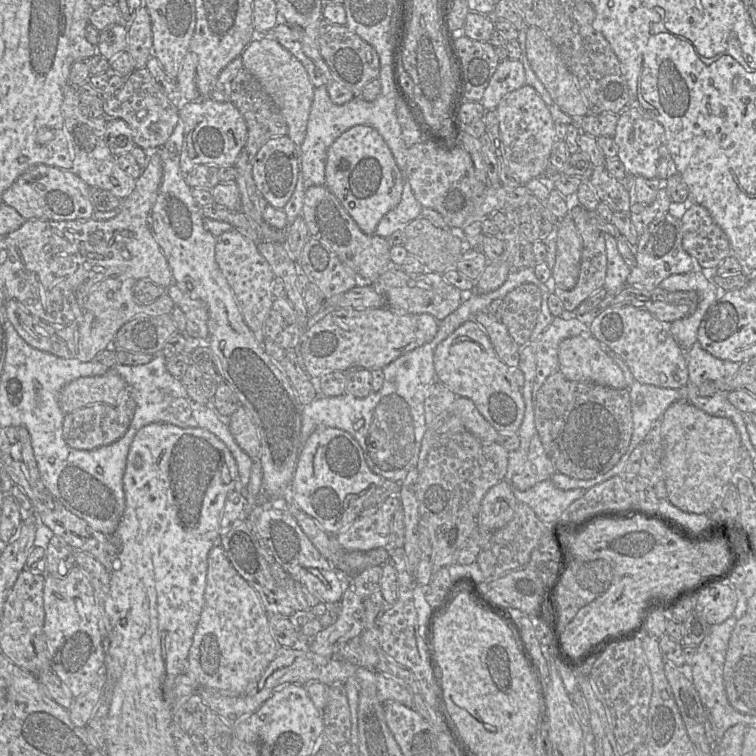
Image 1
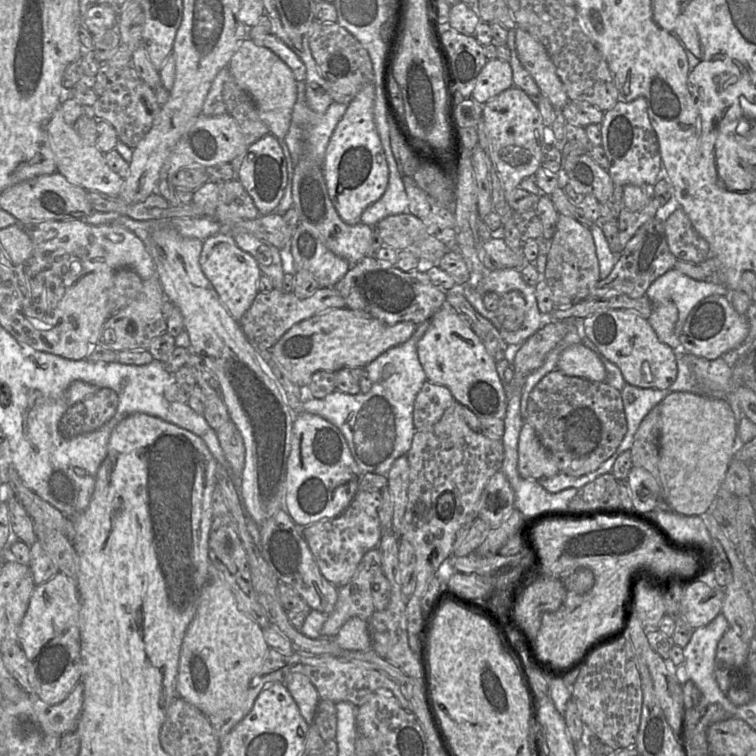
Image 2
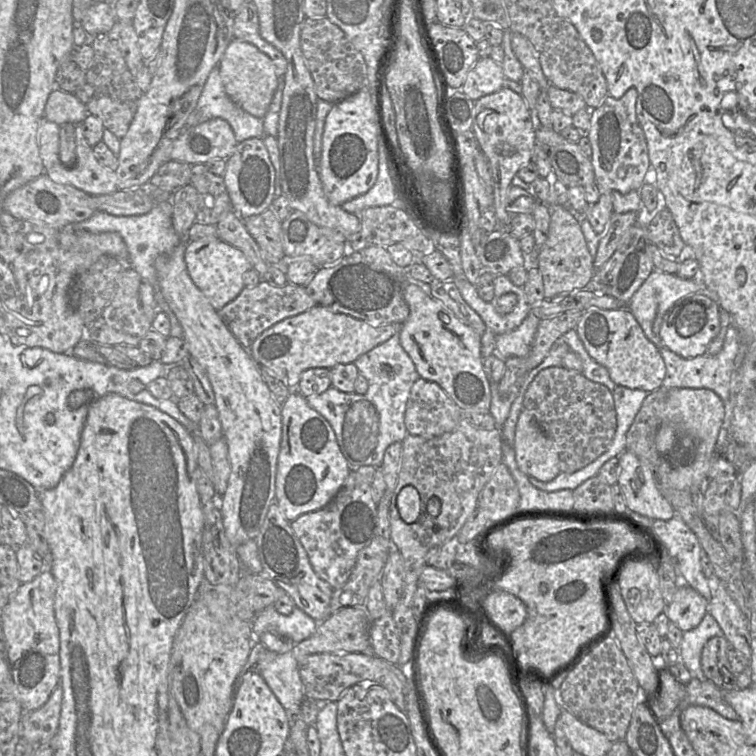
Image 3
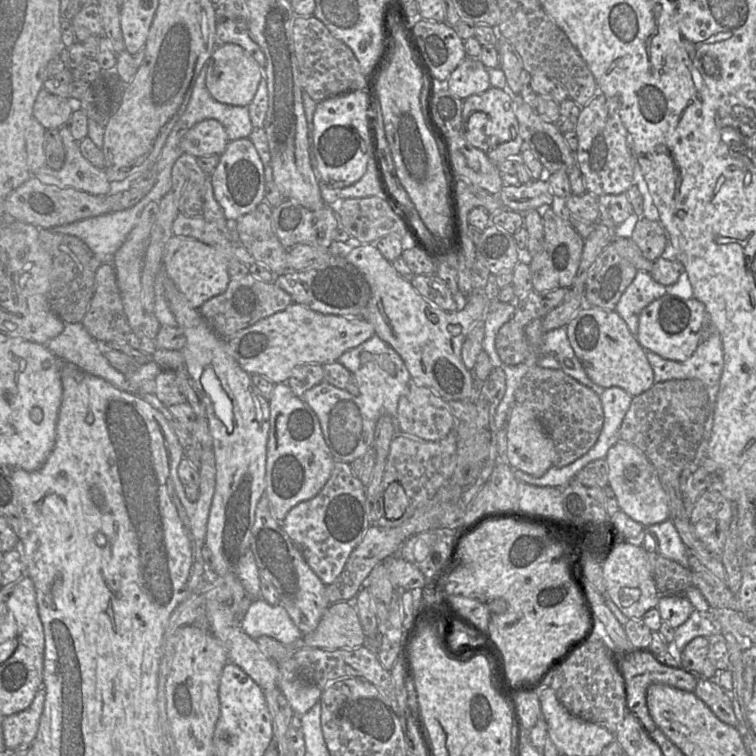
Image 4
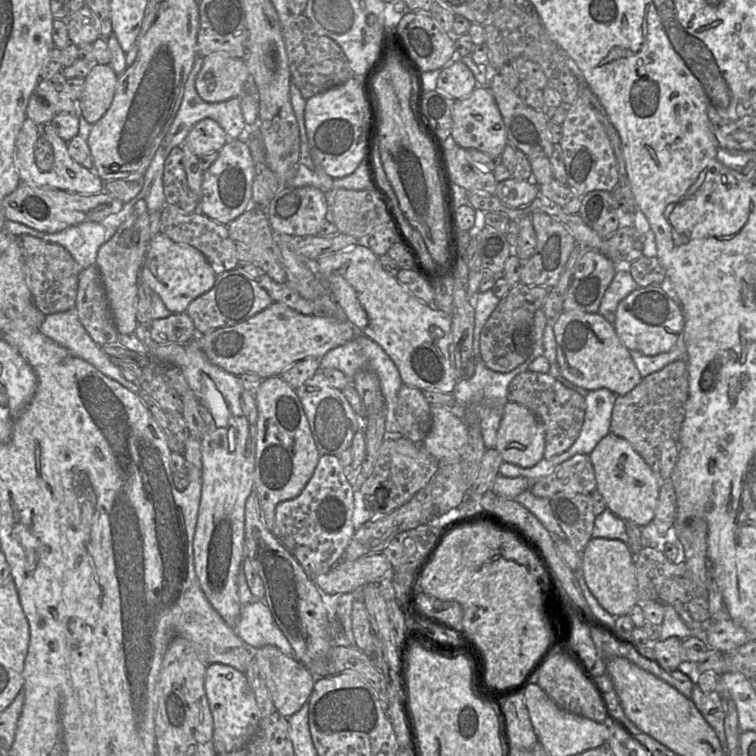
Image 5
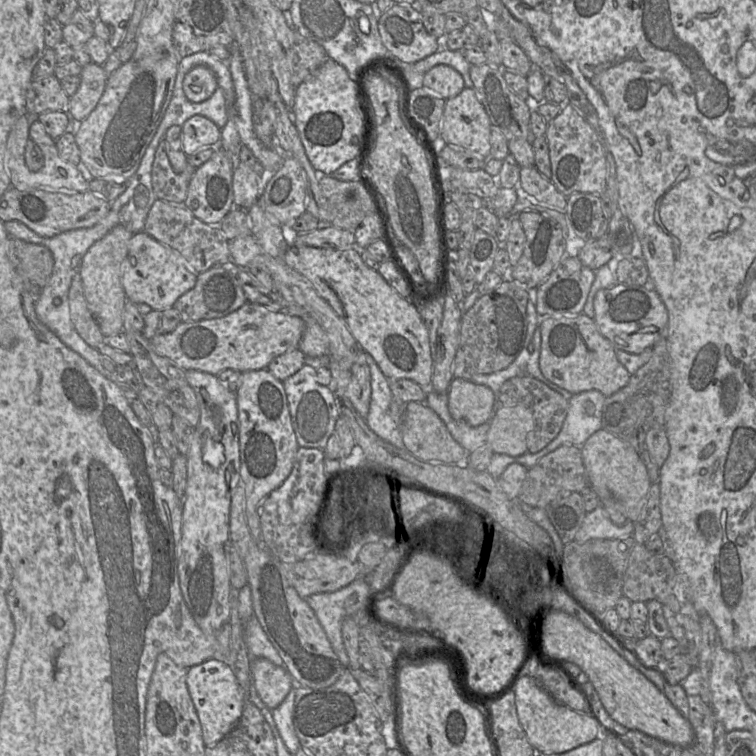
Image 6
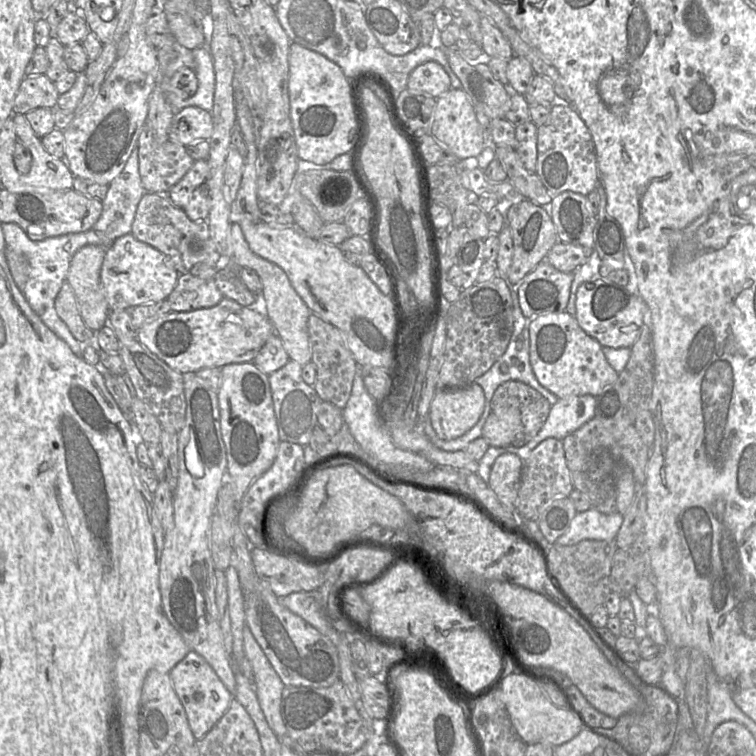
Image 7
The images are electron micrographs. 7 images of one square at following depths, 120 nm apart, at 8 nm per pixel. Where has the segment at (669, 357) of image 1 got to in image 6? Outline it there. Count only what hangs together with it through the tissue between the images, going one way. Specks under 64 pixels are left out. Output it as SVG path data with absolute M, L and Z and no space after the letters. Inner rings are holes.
M583 313L575 316L548 317L541 321L539 329L541 332L539 367L543 376L554 384L572 394L597 390L605 397L616 393L628 384L631 374L617 359L616 349L599 331L593 318Z

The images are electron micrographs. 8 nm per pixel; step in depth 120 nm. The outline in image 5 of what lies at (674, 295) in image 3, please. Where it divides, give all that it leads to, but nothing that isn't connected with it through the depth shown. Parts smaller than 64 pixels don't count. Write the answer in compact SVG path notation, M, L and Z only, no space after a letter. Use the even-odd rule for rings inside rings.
M617 267L616 274L601 301L598 313L611 324L614 324L615 312L619 302L638 287L626 268Z

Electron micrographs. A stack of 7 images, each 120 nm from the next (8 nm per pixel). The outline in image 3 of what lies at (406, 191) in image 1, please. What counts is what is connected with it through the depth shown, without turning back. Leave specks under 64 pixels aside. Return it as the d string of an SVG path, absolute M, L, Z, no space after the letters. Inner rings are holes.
M378 153L378 175L373 187L366 193L357 196L341 205L341 208L354 214L368 207L393 205L397 198L397 188L390 173L388 153Z

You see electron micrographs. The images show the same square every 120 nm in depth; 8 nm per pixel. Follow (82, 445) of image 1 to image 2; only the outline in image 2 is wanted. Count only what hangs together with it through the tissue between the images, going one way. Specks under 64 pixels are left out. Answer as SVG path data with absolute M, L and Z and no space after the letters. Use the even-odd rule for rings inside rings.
M101 388L93 396L67 409L59 422L59 431L65 438L93 432L116 415L118 404L116 392Z

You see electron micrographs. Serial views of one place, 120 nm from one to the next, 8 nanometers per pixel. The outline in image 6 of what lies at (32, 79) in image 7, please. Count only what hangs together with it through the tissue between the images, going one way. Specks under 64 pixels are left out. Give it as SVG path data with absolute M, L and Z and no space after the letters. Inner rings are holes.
M54 74L32 80L25 95L25 114L30 124L38 121L38 115L45 112L67 113L69 98Z

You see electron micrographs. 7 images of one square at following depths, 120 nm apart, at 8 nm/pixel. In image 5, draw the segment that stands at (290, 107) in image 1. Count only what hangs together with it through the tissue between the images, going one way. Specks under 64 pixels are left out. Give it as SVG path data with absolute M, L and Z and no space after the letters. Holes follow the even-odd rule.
M214 52L204 57L195 79L195 87L202 100L216 103L239 97L250 73L242 58L226 52Z

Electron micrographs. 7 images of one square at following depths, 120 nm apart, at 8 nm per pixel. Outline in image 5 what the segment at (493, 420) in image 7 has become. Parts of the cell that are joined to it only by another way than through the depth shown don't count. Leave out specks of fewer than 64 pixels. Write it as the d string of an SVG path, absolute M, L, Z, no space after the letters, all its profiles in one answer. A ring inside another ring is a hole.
M508 401L497 432L495 448L503 461L529 468L544 458L545 427L531 409Z

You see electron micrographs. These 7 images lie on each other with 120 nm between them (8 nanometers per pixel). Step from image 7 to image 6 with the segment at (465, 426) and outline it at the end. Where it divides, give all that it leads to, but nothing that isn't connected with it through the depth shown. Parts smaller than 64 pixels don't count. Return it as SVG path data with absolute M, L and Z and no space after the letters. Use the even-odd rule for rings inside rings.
M454 378L447 395L448 410L455 420L475 427L493 419L496 397L489 387Z

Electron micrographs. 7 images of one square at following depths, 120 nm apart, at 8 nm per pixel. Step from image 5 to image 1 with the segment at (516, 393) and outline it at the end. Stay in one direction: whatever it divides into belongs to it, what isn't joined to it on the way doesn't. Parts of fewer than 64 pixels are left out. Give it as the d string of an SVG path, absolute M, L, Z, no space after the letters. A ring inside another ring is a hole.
M556 371L543 383L534 405L537 435L557 472L579 480L594 479L611 470L626 452L633 434L629 388L611 388L593 382L570 381Z

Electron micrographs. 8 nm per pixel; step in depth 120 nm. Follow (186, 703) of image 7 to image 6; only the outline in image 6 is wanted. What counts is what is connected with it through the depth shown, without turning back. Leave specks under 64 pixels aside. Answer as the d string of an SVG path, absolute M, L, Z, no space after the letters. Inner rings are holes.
M214 658L188 668L186 684L201 724L204 744L206 747L213 746L229 734L239 721L246 694L233 669Z

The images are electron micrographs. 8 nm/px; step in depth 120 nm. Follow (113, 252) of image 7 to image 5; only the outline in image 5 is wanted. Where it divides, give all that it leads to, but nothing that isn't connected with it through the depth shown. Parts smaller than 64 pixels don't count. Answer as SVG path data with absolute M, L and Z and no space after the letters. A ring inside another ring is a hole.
M161 233L150 240L139 273L139 282L158 295L171 313L185 313L194 299L213 287L215 278L216 273L199 250L190 245L176 243Z

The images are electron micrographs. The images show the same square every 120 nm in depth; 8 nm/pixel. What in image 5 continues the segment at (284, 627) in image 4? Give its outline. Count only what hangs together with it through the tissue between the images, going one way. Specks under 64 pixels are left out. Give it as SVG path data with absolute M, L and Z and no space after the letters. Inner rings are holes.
M263 600L242 605L235 629L243 642L253 649L272 645L283 654L293 656L290 643L275 624L271 612Z

